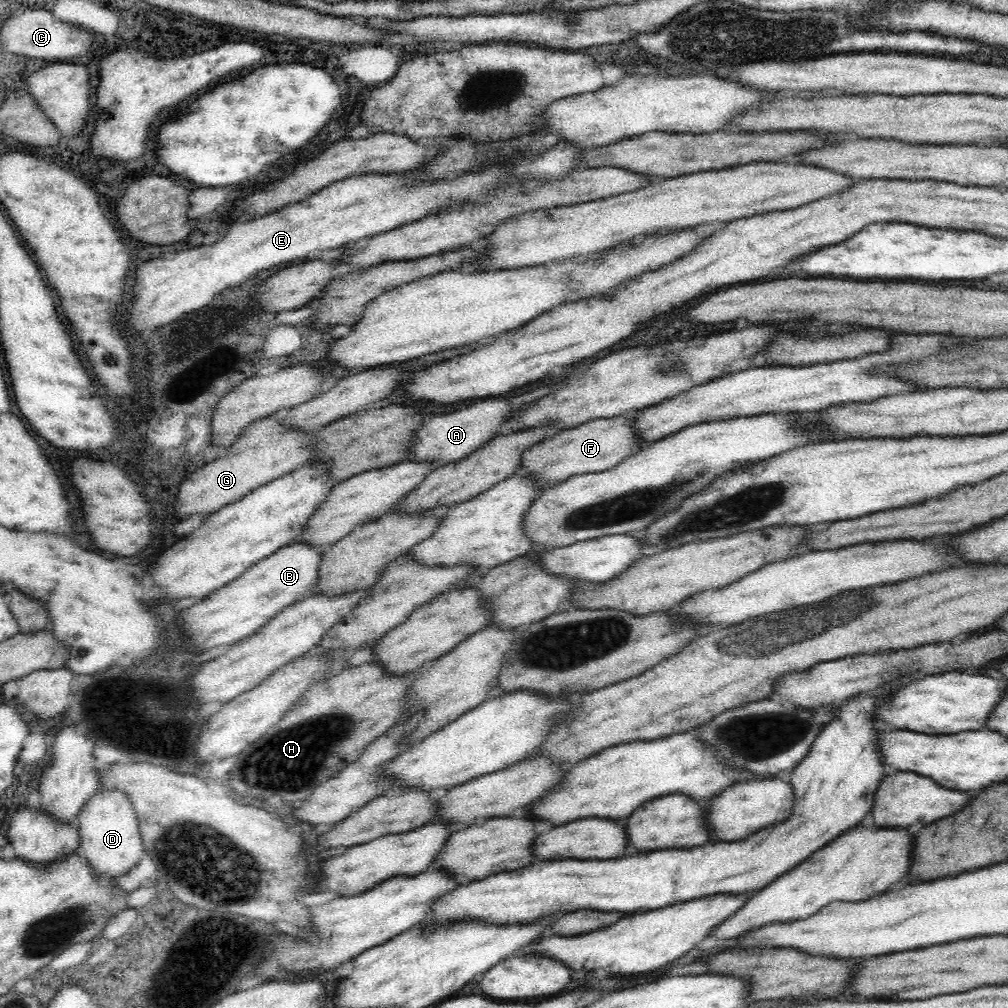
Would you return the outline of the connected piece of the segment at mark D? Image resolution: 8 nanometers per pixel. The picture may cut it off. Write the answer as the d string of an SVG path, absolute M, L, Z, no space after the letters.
M99 785L80 809L77 826L81 838L78 851L85 861L92 865L96 874L110 872L116 878L129 871L134 864L138 864L145 851L140 827L138 827L138 815L132 807L130 797L120 787L106 789Z

